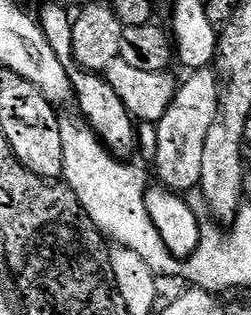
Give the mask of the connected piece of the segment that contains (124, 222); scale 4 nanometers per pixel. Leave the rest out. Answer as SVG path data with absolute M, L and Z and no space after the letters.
M66 115L60 116L59 121L63 140L62 180L79 198L81 207L91 221L110 242L139 255L156 277L163 279L163 276L175 276L175 258L166 247L146 205L147 190L151 187L148 168L115 158L86 124L80 125Z

